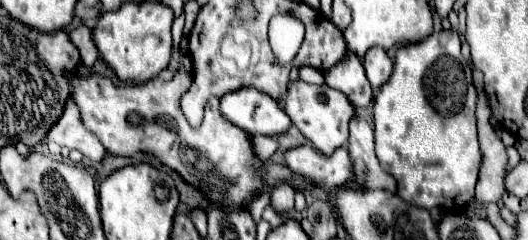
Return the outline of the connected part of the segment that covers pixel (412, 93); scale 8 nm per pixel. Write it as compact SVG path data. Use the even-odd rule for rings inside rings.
M447 29L447 31L441 31L441 33L433 33L423 43L413 43L413 45L399 47L397 55L395 55L393 75L375 95L375 105L373 105L373 111L375 111L375 151L377 151L377 157L379 157L379 163L389 175L393 175L397 179L397 195L401 199L405 199L407 203L415 205L415 207L425 207L425 209L433 209L433 207L465 207L475 197L475 183L477 183L477 173L479 173L481 149L479 149L479 139L477 139L477 117L475 117L477 91L473 87L471 75L473 75L471 67L469 67L467 59L461 53L459 35L453 29Z

